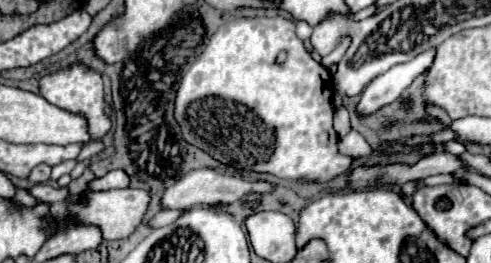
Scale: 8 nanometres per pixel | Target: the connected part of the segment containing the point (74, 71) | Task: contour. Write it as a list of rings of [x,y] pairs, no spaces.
[[[72,63],[70,67],[58,69],[58,71],[50,71],[46,73],[40,83],[40,97],[44,97],[48,103],[64,109],[64,111],[72,111],[72,113],[80,113],[86,117],[88,123],[88,133],[90,133],[90,141],[100,141],[102,137],[106,137],[112,131],[112,107],[106,103],[104,99],[104,85],[102,85],[102,77],[98,73],[94,73],[88,65],[84,63]]]

